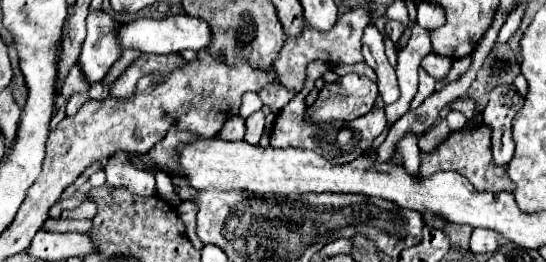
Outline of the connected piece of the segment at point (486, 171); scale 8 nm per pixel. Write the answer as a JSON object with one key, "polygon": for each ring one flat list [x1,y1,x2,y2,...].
{"polygon":[[486,124,474,128,474,130,458,130,444,140,438,150,432,154,422,154,422,164,420,164,420,174,432,176,438,170,456,170,462,176,472,182,478,191,502,192,502,190,512,190,512,182,506,176,504,166,494,166,492,162,492,152,490,152,490,130]]}

